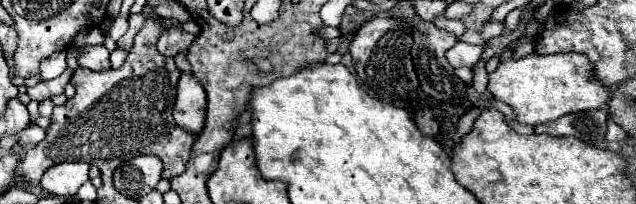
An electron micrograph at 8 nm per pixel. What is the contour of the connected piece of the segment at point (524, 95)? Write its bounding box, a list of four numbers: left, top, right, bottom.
[487,54,611,126]

